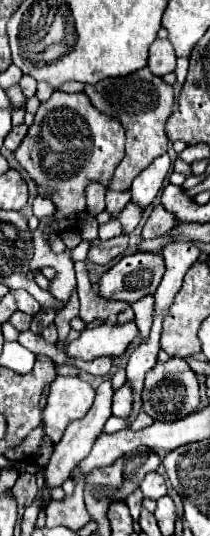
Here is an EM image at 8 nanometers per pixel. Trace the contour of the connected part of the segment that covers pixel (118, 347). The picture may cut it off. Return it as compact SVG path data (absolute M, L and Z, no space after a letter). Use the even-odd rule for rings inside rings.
M111 322L97 328L85 328L81 336L67 346L67 354L79 360L93 360L97 356L123 356L137 334L135 322Z

